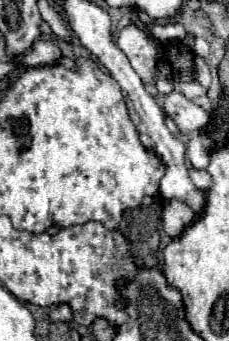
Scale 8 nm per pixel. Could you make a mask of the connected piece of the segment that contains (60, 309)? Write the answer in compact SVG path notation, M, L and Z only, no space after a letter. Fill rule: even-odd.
M60 304L50 312L50 320L52 322L72 322L72 310L66 304Z

